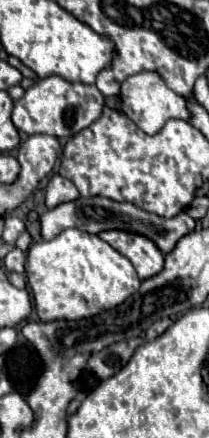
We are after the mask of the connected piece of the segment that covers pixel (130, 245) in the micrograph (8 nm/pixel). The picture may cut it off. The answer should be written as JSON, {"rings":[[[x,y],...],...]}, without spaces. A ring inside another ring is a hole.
{"rings":[[[104,231],[100,233],[100,239],[112,245],[120,255],[130,259],[130,263],[138,271],[140,281],[160,273],[164,267],[164,261],[162,261],[164,253],[160,253],[160,249],[156,249],[156,245],[146,237],[124,233],[124,231]]]}

